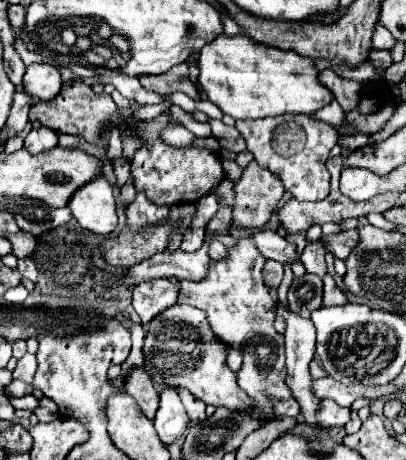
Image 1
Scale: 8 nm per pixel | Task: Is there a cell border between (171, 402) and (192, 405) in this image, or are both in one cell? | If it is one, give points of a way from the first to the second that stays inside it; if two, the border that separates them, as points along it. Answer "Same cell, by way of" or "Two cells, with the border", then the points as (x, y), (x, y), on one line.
Two cells, with the border (178, 388), (181, 396), (181, 401), (183, 402), (185, 409), (187, 410), (187, 415), (190, 417), (190, 420)

